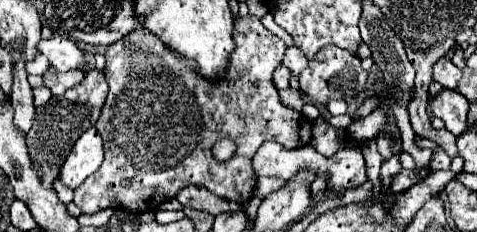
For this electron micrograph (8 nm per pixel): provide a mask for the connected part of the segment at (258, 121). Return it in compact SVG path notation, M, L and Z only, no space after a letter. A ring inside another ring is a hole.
M234 17L232 39L236 49L230 55L230 65L220 83L200 79L200 75L196 75L196 71L180 59L180 55L172 55L160 39L146 41L146 35L152 35L152 31L144 31L140 27L138 41L116 41L106 47L104 75L110 83L110 91L100 111L100 119L94 125L104 139L104 161L92 175L94 183L82 183L74 191L74 203L82 209L82 213L92 215L106 207L128 209L132 213L156 211L160 203L172 199L188 185L206 187L210 193L242 205L254 193L258 177L252 169L252 157L264 141L276 141L286 149L310 143L312 123L302 113L286 109L272 83L272 71L282 63L286 45L280 37L272 35L258 17ZM222 137L230 137L238 145L234 157L224 163L216 161L212 155L214 141Z

